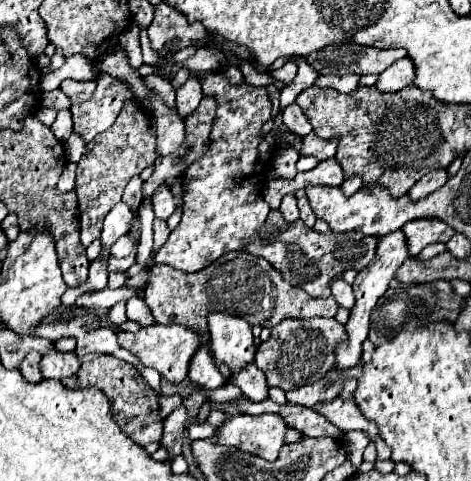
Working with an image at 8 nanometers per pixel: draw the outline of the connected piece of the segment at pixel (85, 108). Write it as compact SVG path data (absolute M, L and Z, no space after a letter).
M99 73L93 97L71 107L73 131L83 135L83 139L89 143L95 135L107 131L113 125L117 113L129 99L135 99L133 87L129 83L109 73Z

